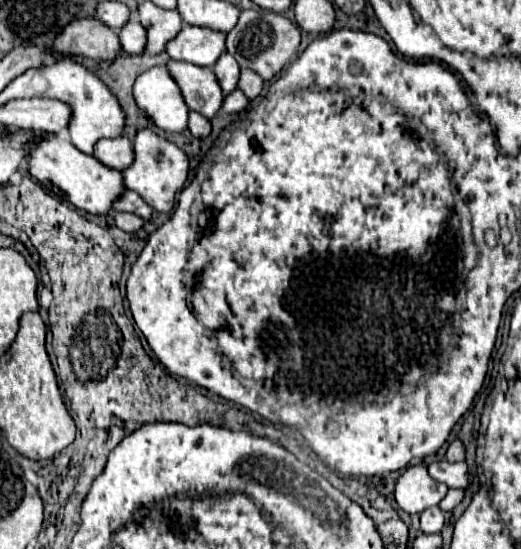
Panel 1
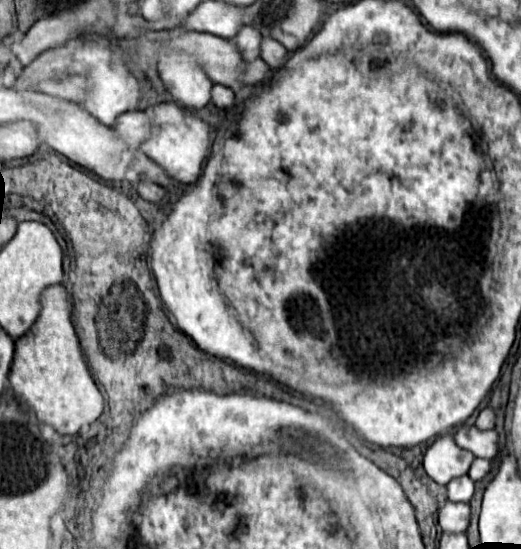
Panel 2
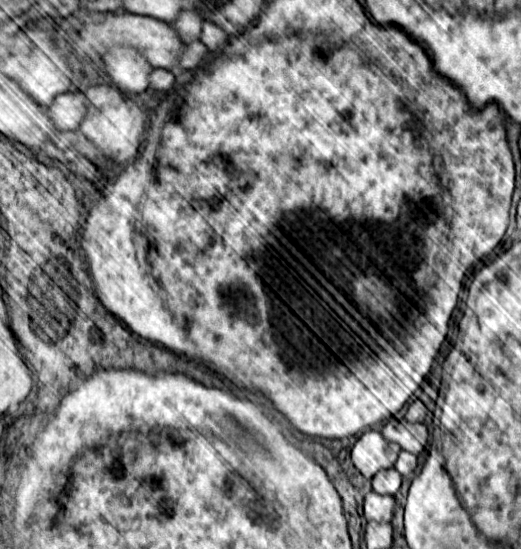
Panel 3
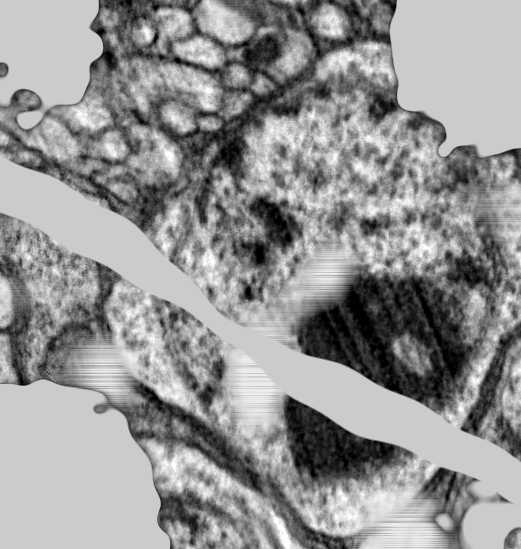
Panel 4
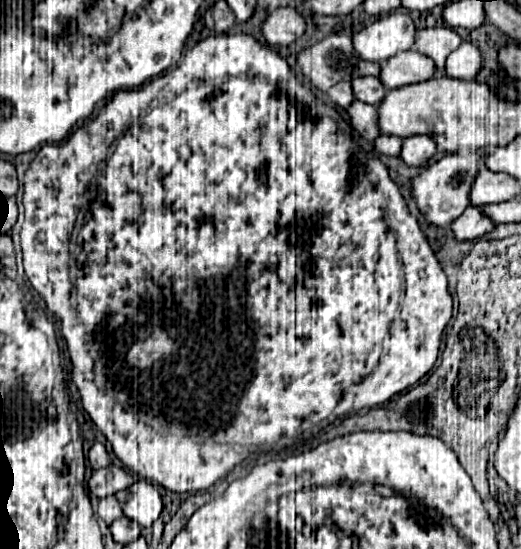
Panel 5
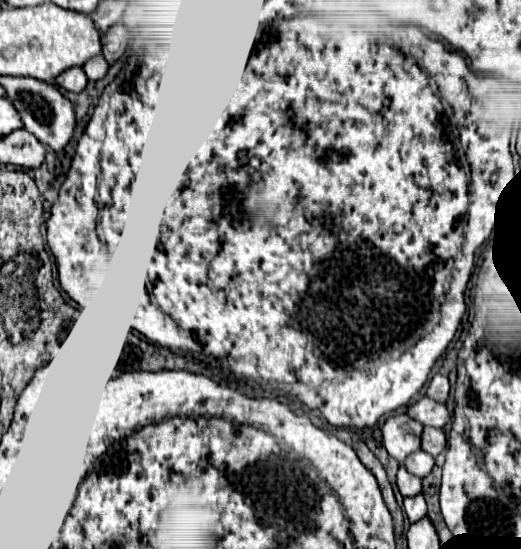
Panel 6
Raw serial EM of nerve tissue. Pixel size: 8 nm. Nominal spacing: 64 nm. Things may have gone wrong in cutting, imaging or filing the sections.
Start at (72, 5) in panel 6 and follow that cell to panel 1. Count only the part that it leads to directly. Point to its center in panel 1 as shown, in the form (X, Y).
(197, 45)

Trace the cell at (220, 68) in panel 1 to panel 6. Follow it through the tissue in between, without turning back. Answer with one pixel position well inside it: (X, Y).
(107, 14)

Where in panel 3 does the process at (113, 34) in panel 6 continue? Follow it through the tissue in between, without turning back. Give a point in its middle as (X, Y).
(191, 55)

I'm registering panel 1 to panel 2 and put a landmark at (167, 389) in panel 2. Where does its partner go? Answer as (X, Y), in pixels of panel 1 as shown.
(139, 417)

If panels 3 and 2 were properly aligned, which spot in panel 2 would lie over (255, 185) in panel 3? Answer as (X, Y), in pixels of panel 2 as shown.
(317, 198)

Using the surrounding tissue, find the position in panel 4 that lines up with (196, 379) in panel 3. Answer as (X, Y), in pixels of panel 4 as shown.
(211, 455)

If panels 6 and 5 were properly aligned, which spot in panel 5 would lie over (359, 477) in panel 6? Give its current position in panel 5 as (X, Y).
(186, 542)

